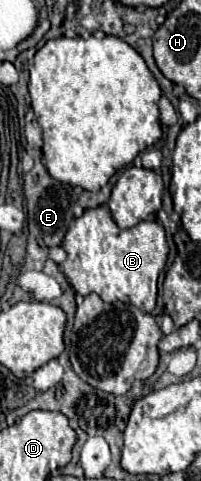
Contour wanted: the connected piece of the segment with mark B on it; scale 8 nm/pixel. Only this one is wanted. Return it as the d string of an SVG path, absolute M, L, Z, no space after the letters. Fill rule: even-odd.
M98 206L86 210L66 232L64 250L68 252L68 258L60 268L78 294L88 296L96 292L104 302L128 302L142 312L154 310L156 280L168 258L166 233L160 222L144 220L128 230L120 230L114 224L108 206Z

